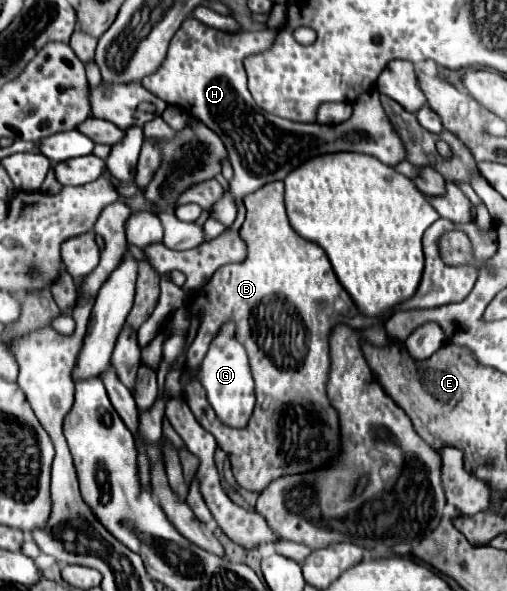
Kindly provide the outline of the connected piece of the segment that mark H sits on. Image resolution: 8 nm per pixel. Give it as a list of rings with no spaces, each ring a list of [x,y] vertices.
[[[187,18],[175,32],[165,62],[155,74],[141,80],[149,92],[171,106],[185,108],[223,140],[233,166],[233,178],[223,192],[223,200],[217,200],[217,204],[209,208],[209,218],[219,220],[227,228],[237,218],[239,202],[243,202],[247,194],[259,190],[267,182],[283,180],[297,164],[303,164],[313,156],[351,150],[375,156],[389,166],[397,166],[407,158],[403,140],[389,122],[377,90],[363,94],[353,104],[353,116],[335,126],[291,122],[261,110],[247,90],[243,58],[267,50],[275,36],[277,32],[267,28],[259,32],[223,32],[205,26],[195,18]]]

